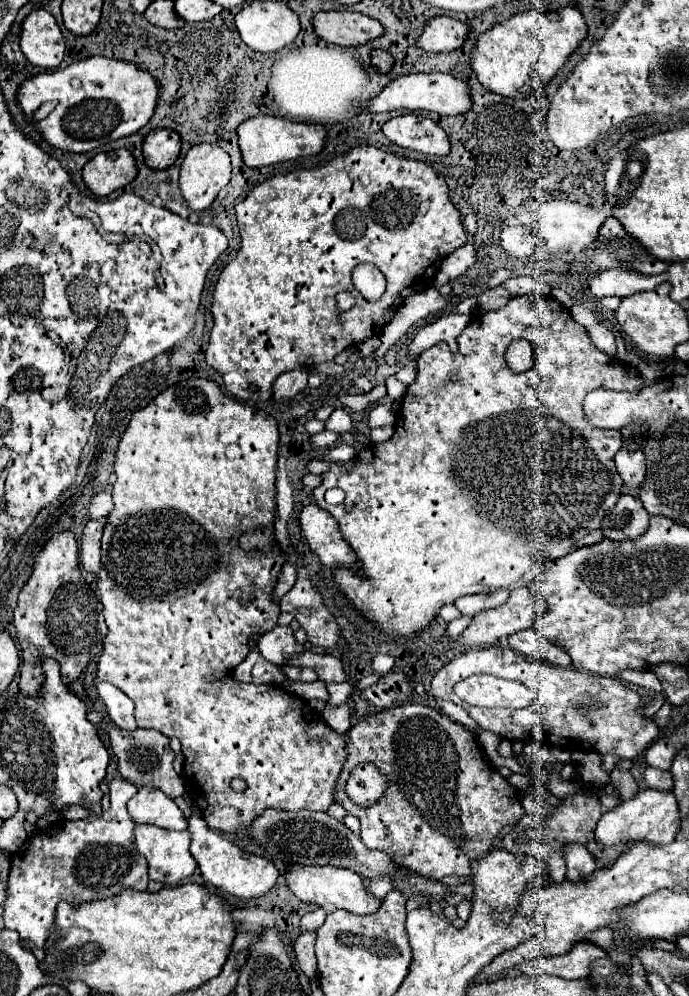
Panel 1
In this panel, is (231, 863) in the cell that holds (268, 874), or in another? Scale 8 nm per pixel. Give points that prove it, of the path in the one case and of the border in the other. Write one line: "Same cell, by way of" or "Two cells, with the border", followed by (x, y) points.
Same cell, by way of (239, 874)

